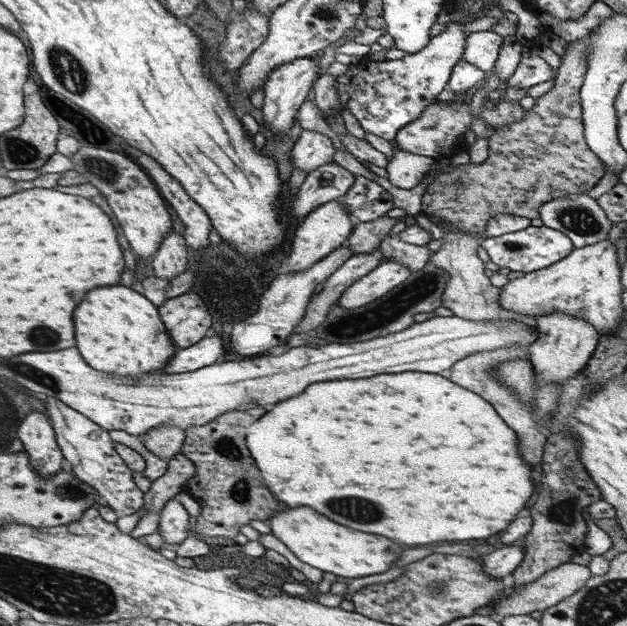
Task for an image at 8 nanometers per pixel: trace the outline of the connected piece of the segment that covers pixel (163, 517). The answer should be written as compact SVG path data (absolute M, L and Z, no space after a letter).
M169 498L161 506L159 512L158 534L161 535L163 543L177 547L185 538L189 531L189 515L182 504L174 498Z

